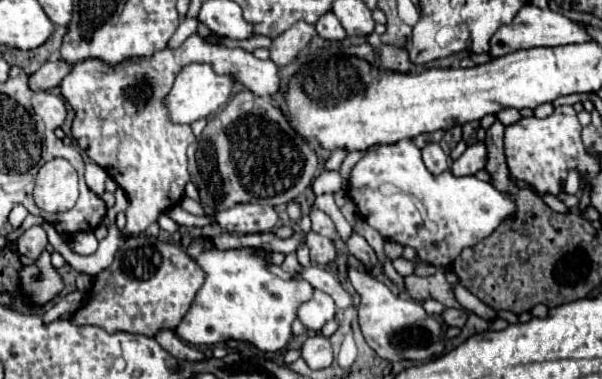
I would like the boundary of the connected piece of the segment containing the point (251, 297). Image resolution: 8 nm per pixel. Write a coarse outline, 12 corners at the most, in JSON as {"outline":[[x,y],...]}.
{"outline":[[187,247],[207,273],[175,333],[191,345],[285,349],[307,281],[255,249]]}

